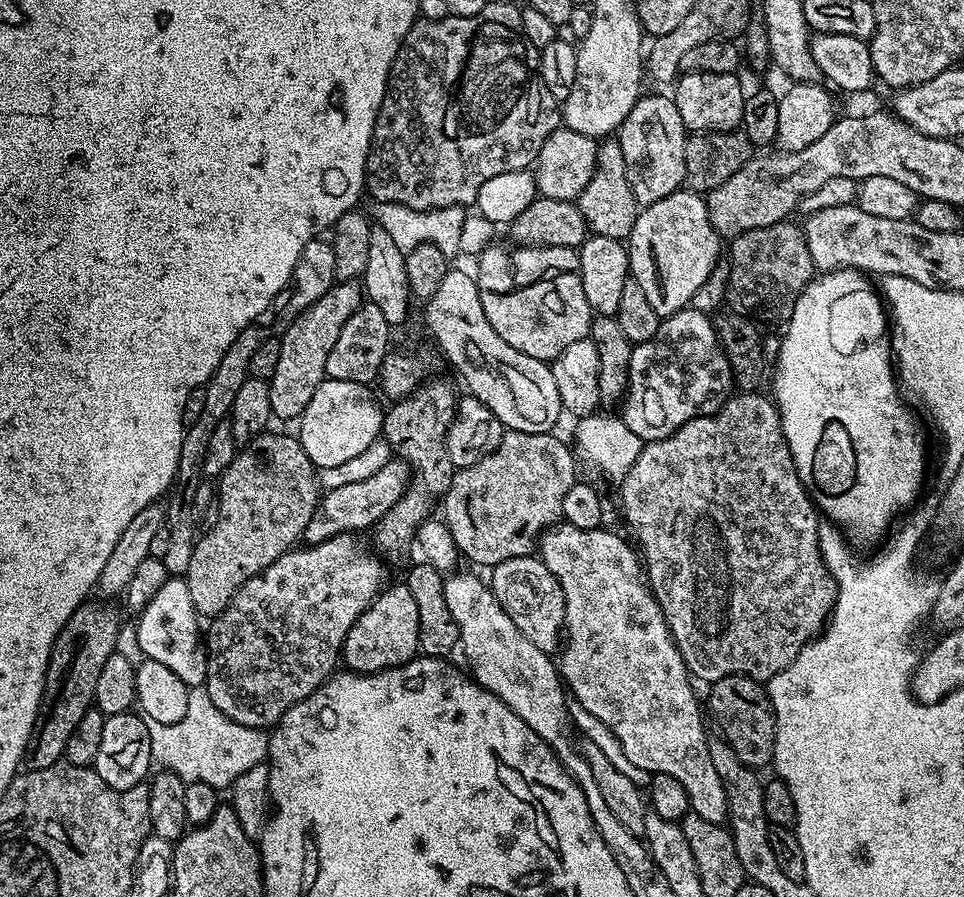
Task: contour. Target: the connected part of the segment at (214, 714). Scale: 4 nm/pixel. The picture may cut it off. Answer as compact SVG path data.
M191 687L188 694L186 716L180 722L163 724L145 719L153 761L167 771L178 773L186 782L206 782L217 790L227 789L251 766L267 759L269 733L226 718L210 701L207 687Z

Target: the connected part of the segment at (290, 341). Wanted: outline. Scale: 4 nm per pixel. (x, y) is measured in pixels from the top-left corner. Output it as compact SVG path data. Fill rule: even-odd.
M356 282L333 284L327 294L318 298L318 302L305 310L279 337L278 370L274 370L268 385L273 417L280 419L281 416L284 420L292 421L301 417L319 384L326 379L326 358L330 358L330 350L334 350L334 342L338 342L338 334L342 334L346 318L350 318L350 314L361 306L362 288L358 285Z

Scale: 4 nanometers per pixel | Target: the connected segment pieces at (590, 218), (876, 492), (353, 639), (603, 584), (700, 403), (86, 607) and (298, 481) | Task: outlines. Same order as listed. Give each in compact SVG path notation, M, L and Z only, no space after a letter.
M604 138L596 145L596 169L586 182L586 190L575 201L582 218L588 223L589 233L624 240L630 233L638 215L638 205L626 178L626 158L622 158L619 139Z
M839 268L837 272L826 272L813 278L802 290L802 294L794 306L794 314L786 321L786 327L783 329L783 331L785 330L784 336L782 335L780 340L780 351L774 357L776 373L773 376L771 373L770 376L770 384L772 380L770 396L775 403L776 413L780 415L782 434L790 446L792 461L798 470L804 489L811 496L817 509L823 515L825 512L828 515L825 517L837 528L843 530L849 541L855 542L857 545L859 545L858 543L877 543L876 545L879 545L885 539L889 529L893 527L892 519L903 508L908 508L915 502L916 495L919 494L920 487L924 484L924 436L920 433L915 418L908 413L909 405L902 399L901 389L898 387L898 373L894 367L894 344L890 339L890 316L886 311L881 293L877 289L876 292L872 289L871 282L873 283L865 273L857 272L855 268Z
M400 582L393 588L392 585L385 587L354 626L350 626L350 634L344 639L342 664L349 672L381 672L413 659L419 647L418 605L414 603L414 594L410 594L407 583Z
M561 522L549 528L538 541L538 555L550 574L558 578L564 595L564 631L558 652L560 678L571 699L586 706L586 710L622 742L622 750L630 762L653 774L670 774L670 778L682 782L691 815L706 818L706 822L724 824L728 818L726 792L722 790L722 778L718 778L714 762L710 762L710 736L704 733L701 697L699 700L692 689L693 677L652 596L637 549L631 543L628 545L618 533L606 529L601 526L594 530L578 530L578 526Z
M691 306L663 317L654 334L632 349L622 419L644 442L674 434L686 422L714 414L734 392L728 355L716 337L709 313Z
M85 602L66 622L52 647L48 669L44 675L44 693L40 713L32 727L32 736L24 752L23 763L27 771L46 770L46 766L61 763L66 742L74 734L74 726L82 722L82 714L93 707L96 699L96 683L102 674L102 666L116 650L115 639L121 625L119 619L108 608L100 604Z
M269 430L254 437L243 450L237 451L230 466L218 480L218 497L221 502L218 522L213 529L197 539L194 554L190 554L186 581L190 590L190 602L194 602L201 617L219 616L220 611L232 601L236 591L251 576L266 570L266 566L273 564L303 537L306 522L310 522L322 495L317 476L317 467L307 457L306 450L295 435L283 436L280 432Z

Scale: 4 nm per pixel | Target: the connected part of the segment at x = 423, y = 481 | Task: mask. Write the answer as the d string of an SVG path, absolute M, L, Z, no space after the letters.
M428 380L417 387L404 400L397 400L384 412L382 436L399 459L408 461L412 478L404 497L387 512L374 529L374 548L389 561L396 560L413 547L416 531L424 520L429 519L432 496L443 497L452 485L454 469L450 454L446 454L446 434L456 413L458 392L444 380Z

